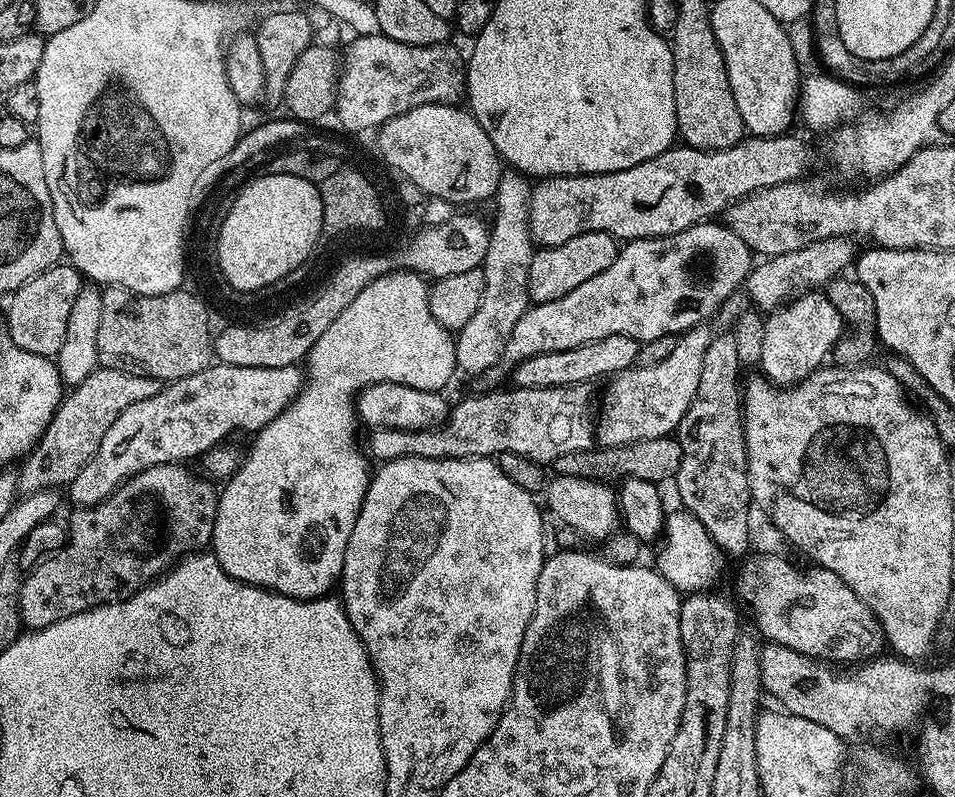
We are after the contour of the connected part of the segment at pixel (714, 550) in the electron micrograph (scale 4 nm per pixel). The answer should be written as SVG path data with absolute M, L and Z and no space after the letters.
M686 510L679 511L669 511L664 517L664 530L659 541L660 549L656 552L654 567L677 592L681 594L703 592L715 585L712 583L719 578L726 558L702 526L702 522L698 522L698 518L694 518L694 514Z

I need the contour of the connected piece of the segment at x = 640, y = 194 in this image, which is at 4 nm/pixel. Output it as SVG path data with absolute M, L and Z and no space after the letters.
M754 136L717 152L703 152L687 146L673 146L630 170L603 172L593 176L550 176L532 189L529 206L529 232L537 245L556 247L587 232L609 232L617 241L651 240L654 236L673 236L691 224L711 221L728 205L770 186L799 181L808 168L808 144L800 136Z

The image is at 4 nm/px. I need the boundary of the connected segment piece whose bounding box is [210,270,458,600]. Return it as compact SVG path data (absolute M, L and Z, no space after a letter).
M390 270L385 276L380 276L374 282L367 284L358 294L358 298L354 298L354 302L350 302L350 306L346 306L346 310L342 310L342 314L338 314L338 318L334 318L334 322L330 322L330 326L326 326L322 338L318 338L318 342L314 342L314 346L306 357L308 368L306 367L306 379L300 393L296 395L296 399L288 407L282 410L282 414L278 414L278 418L271 420L268 425L251 437L252 449L249 450L248 456L246 452L240 461L239 470L229 476L223 487L219 489L210 551L213 556L218 558L218 566L222 566L222 570L226 570L226 574L230 574L230 578L240 580L244 584L253 584L259 588L270 588L273 592L280 592L295 600L316 600L320 596L329 595L337 587L340 579L340 571L346 558L346 546L350 542L350 530L354 530L354 522L358 522L358 514L362 502L366 498L370 479L369 457L361 445L361 449L356 445L357 396L360 395L363 388L368 388L371 384L378 382L394 382L395 384L414 386L418 390L440 392L451 382L452 375L457 375L456 342L453 333L444 328L442 322L438 322L438 318L434 318L434 314L430 314L429 281L415 270L399 271Z

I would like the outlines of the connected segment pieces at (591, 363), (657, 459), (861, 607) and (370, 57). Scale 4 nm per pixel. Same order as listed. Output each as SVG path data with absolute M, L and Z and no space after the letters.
M610 334L610 338L598 338L594 342L574 346L574 350L538 354L534 358L526 358L511 369L511 383L517 388L553 388L591 380L599 381L601 378L613 376L615 372L633 367L640 355L640 345L641 341L630 338L626 334Z
M663 436L662 438L642 439L634 443L626 443L618 447L595 447L586 450L570 451L556 458L552 463L555 475L584 477L587 480L608 480L615 478L642 478L655 484L671 481L680 465L680 443L677 437Z
M819 566L809 569L804 576L808 583L804 588L805 594L794 597L788 609L772 622L758 621L755 631L765 641L825 662L864 662L875 657L881 651L879 648L885 647L886 641L870 606L866 606L866 602L862 602L862 598L858 598L842 578L838 578L838 574Z
M356 36L355 38L352 38L352 41L349 42L348 44L348 49L345 50L345 52L342 52L342 63L339 65L338 68L338 79L336 82L336 102L334 105L334 116L337 116L338 119L340 119L340 124L342 127L345 128L344 132L348 134L355 134L360 131L364 131L367 128L375 128L379 129L381 124L385 124L386 121L388 121L390 118L394 118L398 114L402 114L406 110L410 110L414 106L422 106L423 104L456 104L457 101L459 101L459 96L460 99L465 95L466 92L466 85L464 82L464 73L466 71L465 65L462 63L462 56L459 56L458 53L455 52L454 49L451 48L451 43L445 42L442 44L431 44L430 46L410 46L406 42L394 42L394 38L390 38L389 36Z

